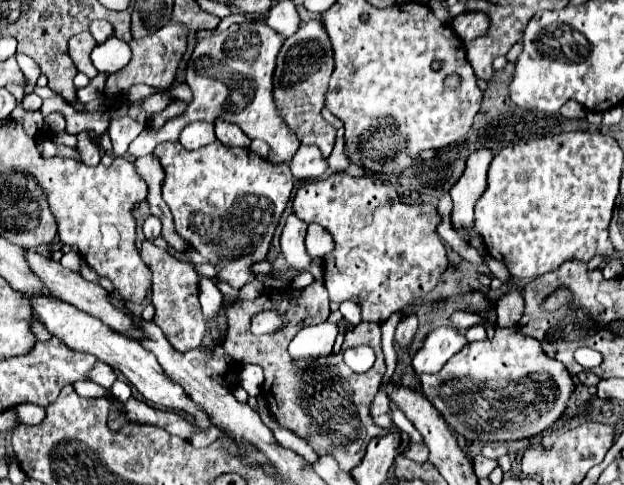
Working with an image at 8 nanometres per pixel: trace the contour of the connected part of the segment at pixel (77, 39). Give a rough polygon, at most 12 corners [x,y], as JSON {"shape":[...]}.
{"shape":[[89,31],[69,41],[71,59],[89,79],[98,74],[90,58],[97,43]]}

